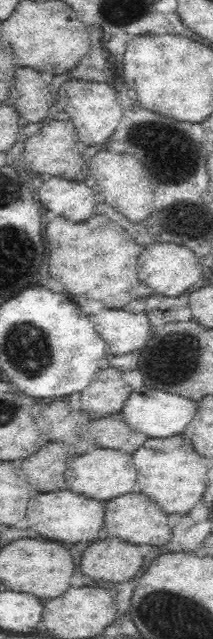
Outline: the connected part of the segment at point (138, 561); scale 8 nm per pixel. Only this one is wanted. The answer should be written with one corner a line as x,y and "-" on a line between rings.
116,537
98,539
80,555
80,568
99,583
120,583
140,573
144,549

